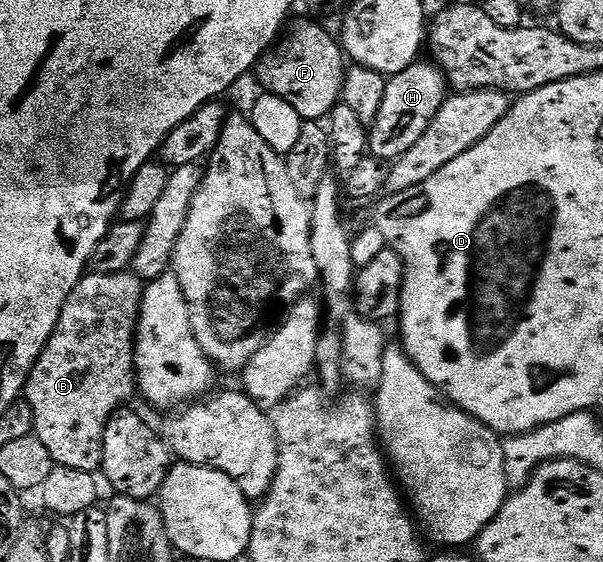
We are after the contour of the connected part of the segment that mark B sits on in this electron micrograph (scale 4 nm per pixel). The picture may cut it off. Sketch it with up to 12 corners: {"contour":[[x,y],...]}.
{"contour":[[89,272],[22,397],[56,465],[96,473],[137,392],[145,286]]}

